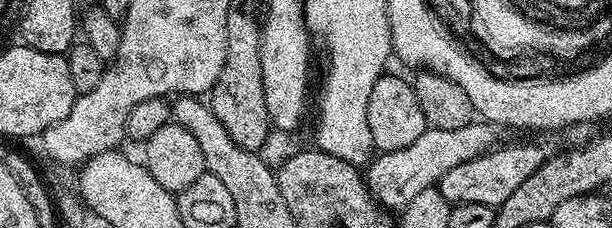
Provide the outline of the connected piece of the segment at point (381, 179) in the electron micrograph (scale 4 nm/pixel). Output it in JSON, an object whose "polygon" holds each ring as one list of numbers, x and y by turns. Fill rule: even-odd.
{"polygon":[[480,118,467,126,459,126,459,130,426,127,425,132,419,134,415,142,411,142,411,146,374,155,367,164,367,183,373,199,386,210,408,208,411,198,419,198,423,190,434,187,441,181,443,174,447,174,447,170,462,162,471,162,471,158,479,158,495,147,498,143,497,132,498,125]]}

